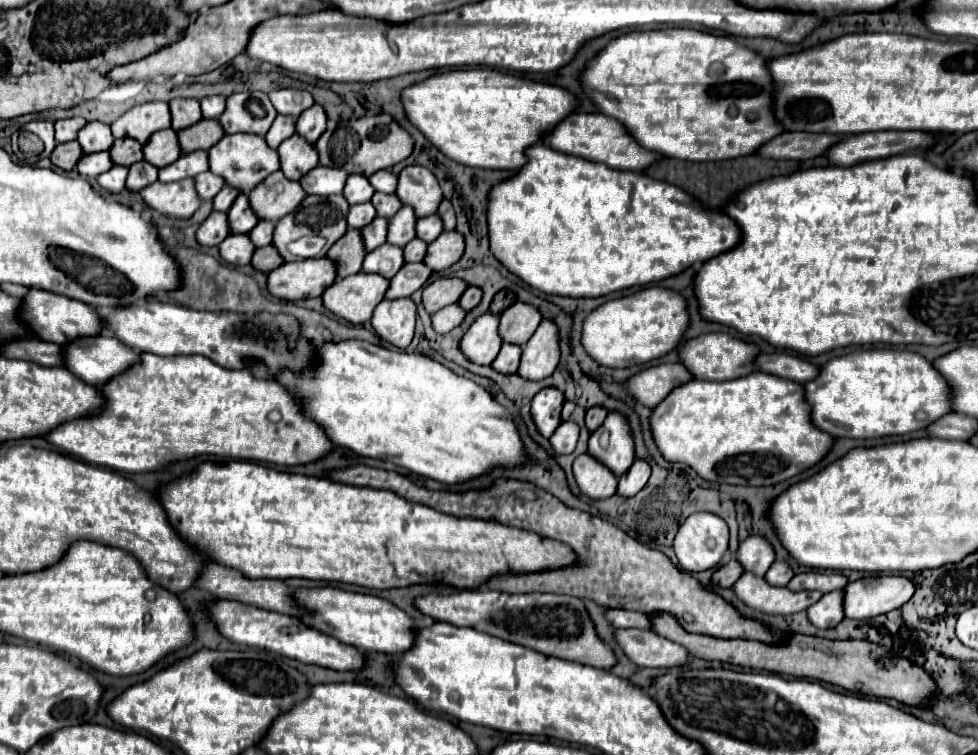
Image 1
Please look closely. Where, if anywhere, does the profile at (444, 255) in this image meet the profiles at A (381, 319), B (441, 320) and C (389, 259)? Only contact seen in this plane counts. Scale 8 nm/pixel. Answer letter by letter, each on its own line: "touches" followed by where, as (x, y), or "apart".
A: apart
B: apart
C: apart

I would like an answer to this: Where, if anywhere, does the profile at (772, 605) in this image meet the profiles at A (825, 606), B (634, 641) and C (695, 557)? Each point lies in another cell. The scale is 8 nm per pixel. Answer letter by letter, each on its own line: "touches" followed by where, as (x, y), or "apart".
A: touches (814, 602)
B: apart
C: apart

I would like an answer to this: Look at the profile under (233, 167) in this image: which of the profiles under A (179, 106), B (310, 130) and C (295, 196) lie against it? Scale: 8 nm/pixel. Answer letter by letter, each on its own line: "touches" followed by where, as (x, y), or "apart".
A: apart
B: apart
C: touches (263, 180)

